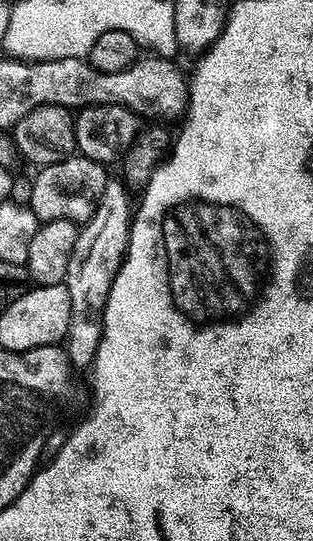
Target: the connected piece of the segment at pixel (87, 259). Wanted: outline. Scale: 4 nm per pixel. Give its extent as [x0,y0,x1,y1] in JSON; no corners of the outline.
[64,182,132,367]

